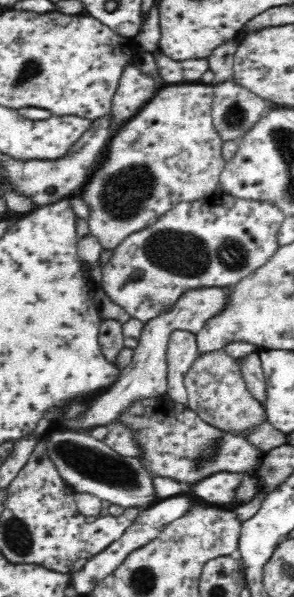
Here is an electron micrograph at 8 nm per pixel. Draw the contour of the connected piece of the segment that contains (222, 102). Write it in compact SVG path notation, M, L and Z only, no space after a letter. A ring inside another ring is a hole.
M232 79L213 84L212 124L223 141L239 139L265 109L265 99Z

